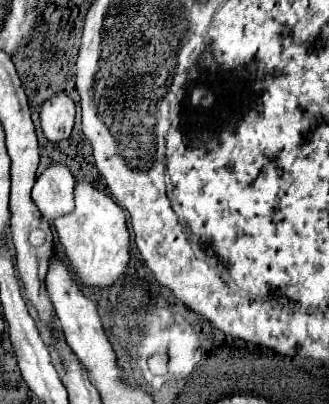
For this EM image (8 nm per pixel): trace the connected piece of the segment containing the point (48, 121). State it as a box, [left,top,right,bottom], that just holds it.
[40,93,76,141]

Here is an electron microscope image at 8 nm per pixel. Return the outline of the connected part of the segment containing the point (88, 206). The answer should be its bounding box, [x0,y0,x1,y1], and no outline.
[54,181,130,287]

